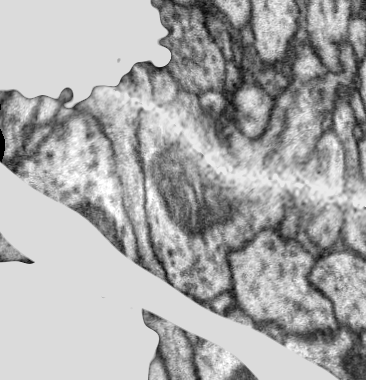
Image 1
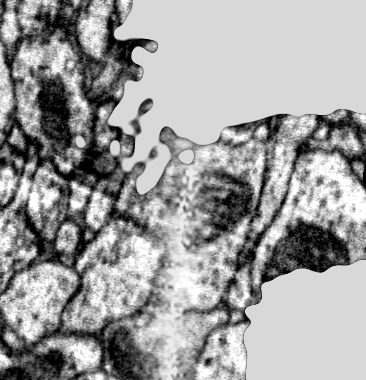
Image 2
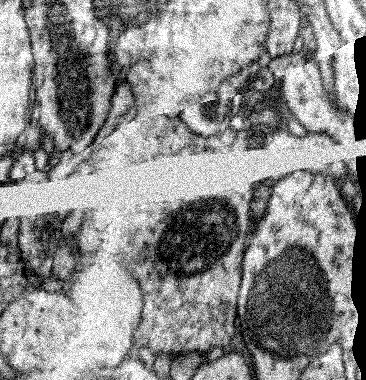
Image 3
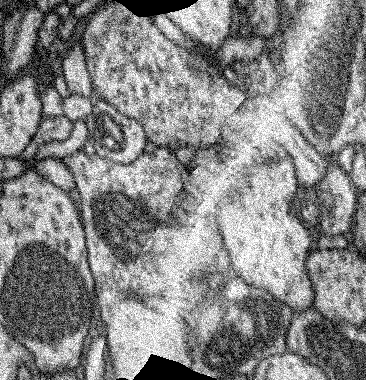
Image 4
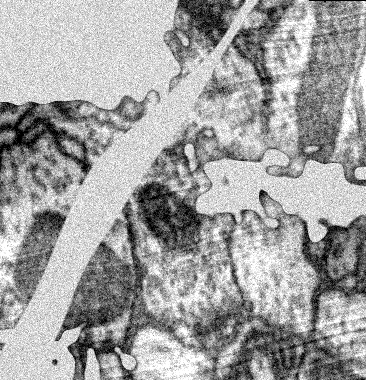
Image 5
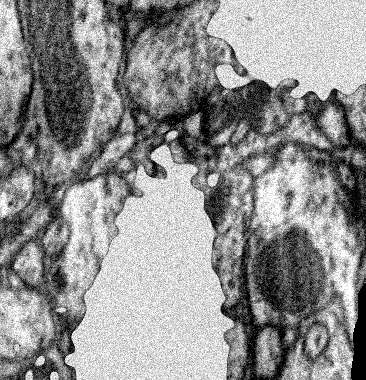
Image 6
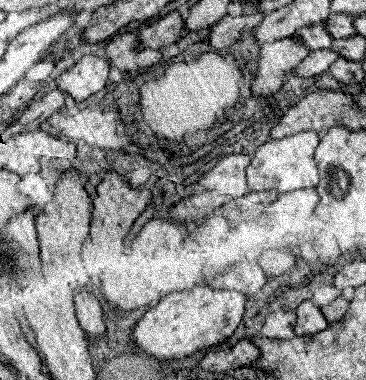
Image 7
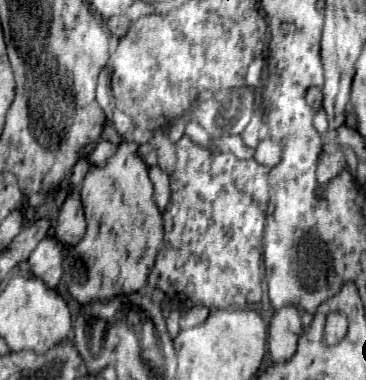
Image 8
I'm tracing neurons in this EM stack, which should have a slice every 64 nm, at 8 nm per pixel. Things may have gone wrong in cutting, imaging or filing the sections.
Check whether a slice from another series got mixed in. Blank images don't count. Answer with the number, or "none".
7

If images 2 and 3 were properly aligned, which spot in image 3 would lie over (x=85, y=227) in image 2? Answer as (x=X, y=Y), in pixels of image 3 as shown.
(x=81, y=254)

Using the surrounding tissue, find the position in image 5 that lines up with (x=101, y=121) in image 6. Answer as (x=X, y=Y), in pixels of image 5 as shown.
(x=286, y=139)

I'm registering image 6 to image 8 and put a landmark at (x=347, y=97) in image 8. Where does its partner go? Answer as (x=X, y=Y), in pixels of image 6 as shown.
(x=330, y=106)

